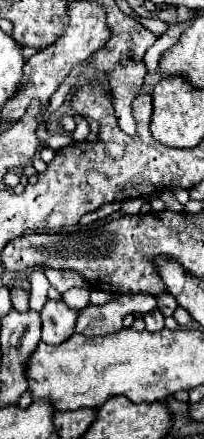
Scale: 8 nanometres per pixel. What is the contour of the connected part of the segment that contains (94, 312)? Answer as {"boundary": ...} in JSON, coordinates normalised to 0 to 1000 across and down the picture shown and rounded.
{"boundary":[[[593,670],[549,674],[525,695],[495,699],[417,699],[377,727],[368,754],[417,768],[475,768],[475,763],[534,763],[603,749],[603,722],[623,713],[721,713],[770,699],[770,686],[750,686],[750,672]]]}

